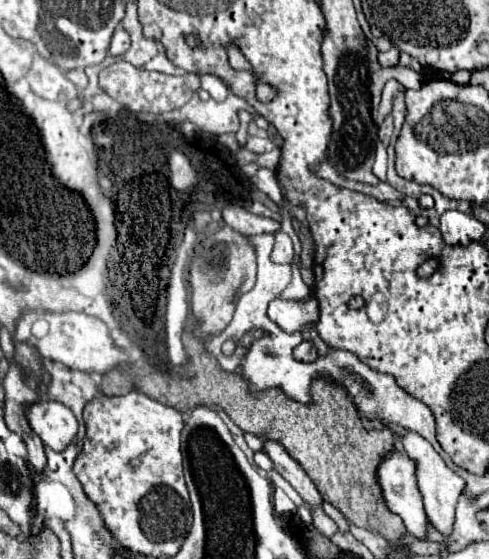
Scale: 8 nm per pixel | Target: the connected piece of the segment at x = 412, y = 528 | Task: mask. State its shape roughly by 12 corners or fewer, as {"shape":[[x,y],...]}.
{"shape":[[389,452],[377,472],[383,496],[409,534],[427,538],[415,462]]}

